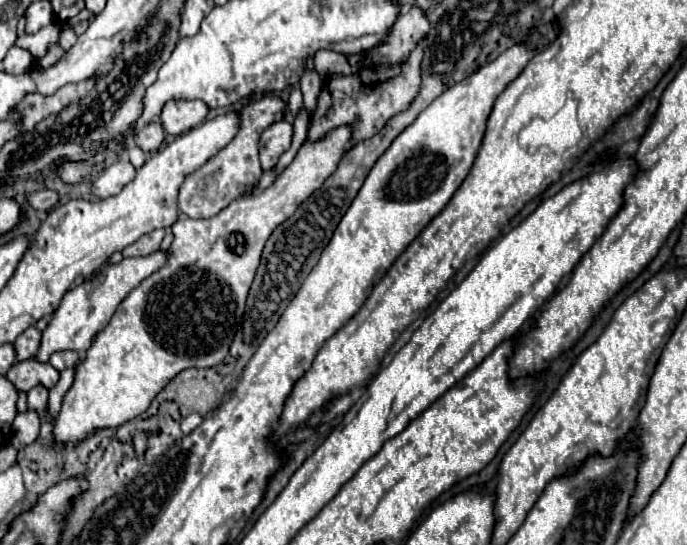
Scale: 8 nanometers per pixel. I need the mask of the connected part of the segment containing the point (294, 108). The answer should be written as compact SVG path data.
M299 85L293 87L293 91L291 91L291 95L289 95L289 101L287 101L287 107L289 107L289 111L291 111L293 117L297 117L297 113L301 111L301 107L303 107L303 99L301 99Z

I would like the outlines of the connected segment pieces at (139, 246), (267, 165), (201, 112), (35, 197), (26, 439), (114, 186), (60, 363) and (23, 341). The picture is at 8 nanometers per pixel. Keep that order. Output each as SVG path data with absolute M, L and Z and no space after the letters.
M155 229L149 235L143 235L141 239L137 239L133 245L125 247L121 253L123 257L139 257L139 255L149 255L151 251L157 251L161 245L165 231L163 229Z
M287 121L273 123L263 131L259 139L259 161L265 171L269 171L277 163L279 155L289 149L291 137L293 137L293 125Z
M169 101L161 111L163 129L171 135L181 135L205 121L209 107L203 101Z
M41 189L41 191L31 193L27 197L27 203L37 211L49 211L57 203L57 193L51 189Z
M25 411L25 413L19 413L11 425L11 431L13 431L13 437L11 437L11 445L15 449L23 449L27 445L31 445L37 435L39 435L39 425L41 425L41 419L35 411Z
M117 161L105 167L93 181L93 195L99 199L117 195L135 177L135 167L129 161Z
M57 351L51 355L49 363L57 369L57 371L63 371L63 369L71 369L75 367L79 361L79 353L77 351Z
M27 327L27 331L23 331L23 335L19 335L19 339L15 339L13 343L17 361L31 359L39 349L39 339L41 339L41 331L37 331L35 327Z

